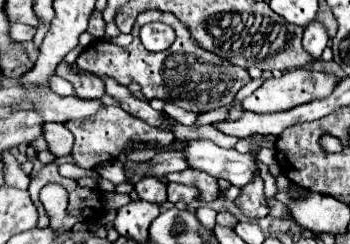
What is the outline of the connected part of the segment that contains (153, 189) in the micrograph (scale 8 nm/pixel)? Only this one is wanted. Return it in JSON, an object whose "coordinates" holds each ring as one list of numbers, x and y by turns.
{"coordinates":[[147,176,143,180,139,180,135,184,135,192,141,200,147,200,147,202,153,202,153,204,163,204,167,202,167,188,161,180,153,178,153,176]]}

